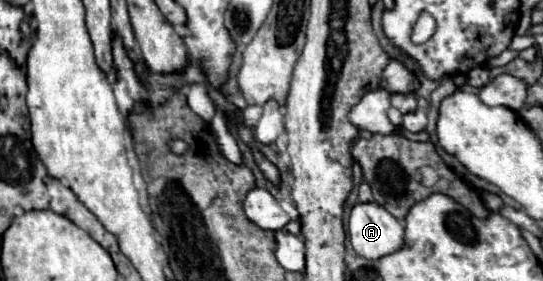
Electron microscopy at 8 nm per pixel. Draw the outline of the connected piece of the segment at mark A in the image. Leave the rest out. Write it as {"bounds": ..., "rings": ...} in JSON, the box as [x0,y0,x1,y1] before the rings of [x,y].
{"bounds":[349,203,405,261],"rings":[[[357,203],[349,217],[349,241],[357,255],[377,261],[403,247],[405,229],[399,219],[375,203]]]}

